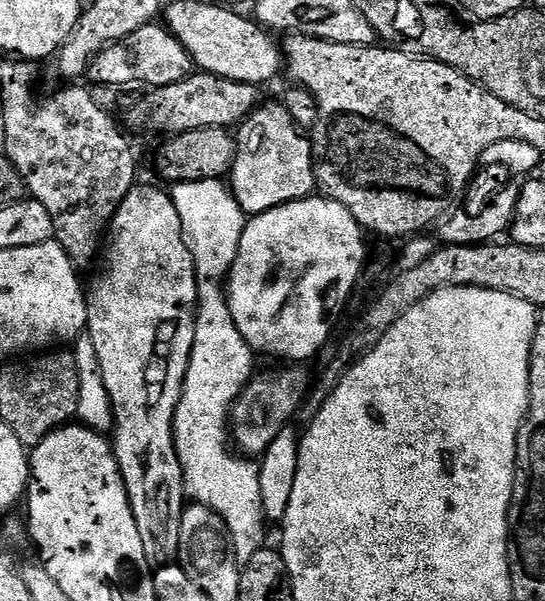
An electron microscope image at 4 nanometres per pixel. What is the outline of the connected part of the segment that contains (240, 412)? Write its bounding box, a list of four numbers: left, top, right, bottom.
[228,365,312,457]

